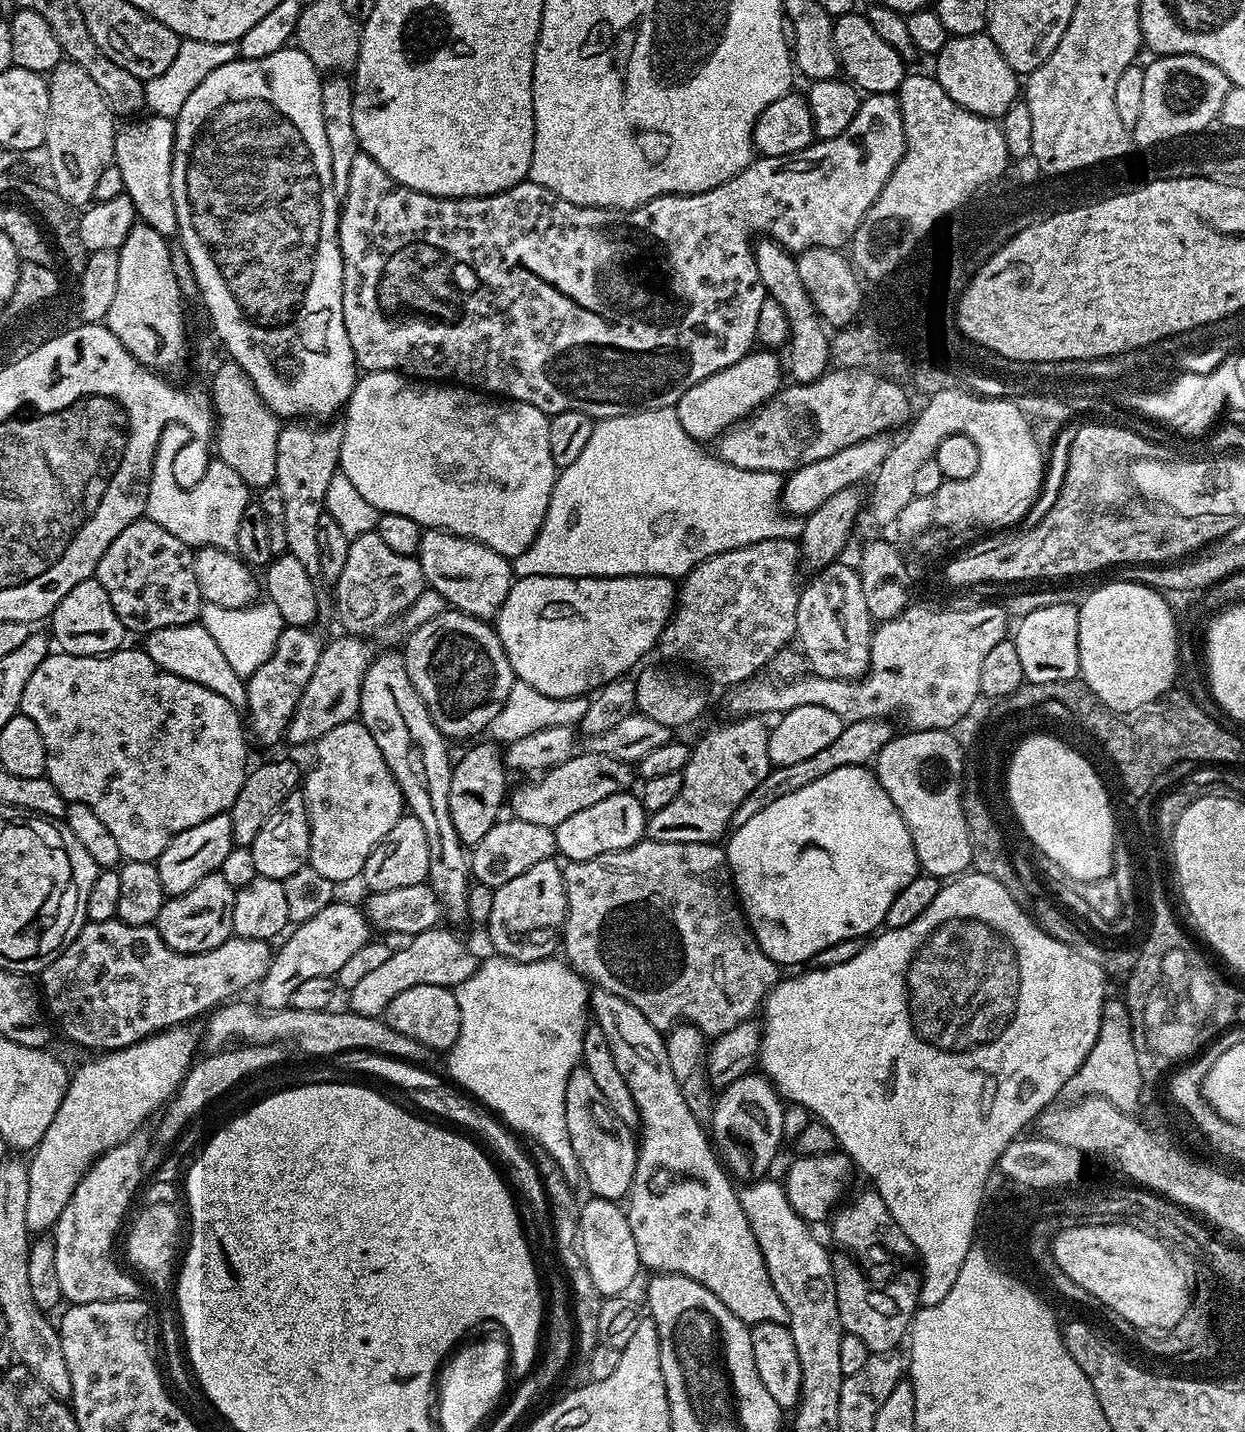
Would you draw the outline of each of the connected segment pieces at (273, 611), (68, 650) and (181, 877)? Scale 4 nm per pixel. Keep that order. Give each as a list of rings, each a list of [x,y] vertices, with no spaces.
[[[264,598],[253,602],[247,608],[223,608],[217,604],[205,603],[200,610],[199,623],[210,632],[218,642],[223,657],[230,662],[235,674],[247,678],[254,674],[274,654],[274,646],[285,630],[285,623],[278,612],[278,607],[270,599]]]
[[[95,578],[78,582],[78,586],[74,586],[74,590],[70,590],[62,602],[58,602],[50,623],[50,636],[55,647],[57,644],[60,647],[57,649],[69,656],[107,656],[110,652],[120,651],[126,644],[126,629],[111,605],[110,594]]]
[[[219,812],[214,818],[206,818],[206,822],[198,822],[198,826],[190,826],[190,830],[179,832],[154,861],[165,893],[168,896],[186,894],[186,890],[202,882],[202,878],[212,872],[220,872],[232,848],[234,849],[232,818],[228,812]]]

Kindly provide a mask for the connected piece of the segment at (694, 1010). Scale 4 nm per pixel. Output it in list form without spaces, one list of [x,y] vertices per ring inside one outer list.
[[[644,838],[640,843],[630,846],[626,850],[598,854],[598,858],[589,860],[573,860],[565,863],[562,871],[564,889],[568,899],[568,910],[562,929],[562,952],[564,948],[565,954],[563,953],[563,955],[566,957],[567,963],[571,964],[584,977],[585,981],[591,982],[597,988],[604,988],[610,994],[618,994],[618,998],[626,998],[626,1002],[630,1002],[630,1006],[638,1006],[638,1010],[642,1010],[642,1014],[646,1014],[646,1022],[650,1022],[650,1026],[654,1026],[662,1034],[675,1028],[681,1022],[693,1024],[708,1038],[726,1034],[726,1030],[734,1030],[734,1026],[738,1026],[743,1020],[753,1019],[768,997],[768,992],[778,982],[778,975],[776,976],[778,966],[764,953],[762,946],[758,946],[756,936],[744,918],[744,910],[740,906],[732,882],[732,871],[728,868],[728,853],[719,843],[679,844],[678,842],[658,842]]]

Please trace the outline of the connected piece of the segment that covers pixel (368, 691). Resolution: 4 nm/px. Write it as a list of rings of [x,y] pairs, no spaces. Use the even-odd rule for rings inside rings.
[[[388,650],[375,657],[372,665],[366,670],[362,682],[362,694],[360,695],[360,710],[358,719],[360,723],[370,730],[374,742],[378,742],[378,750],[382,750],[382,758],[386,766],[392,771],[392,777],[398,782],[400,792],[404,796],[407,811],[422,822],[426,830],[426,842],[428,843],[428,867],[427,883],[431,885],[434,894],[440,900],[443,915],[452,920],[464,920],[468,915],[466,910],[466,898],[470,887],[470,856],[466,851],[466,845],[458,838],[454,830],[454,822],[450,818],[450,778],[452,777],[453,761],[448,761],[448,748],[446,737],[436,729],[436,724],[430,718],[428,708],[424,705],[424,699],[416,692],[416,687],[410,682],[406,674],[403,655],[396,650]]]

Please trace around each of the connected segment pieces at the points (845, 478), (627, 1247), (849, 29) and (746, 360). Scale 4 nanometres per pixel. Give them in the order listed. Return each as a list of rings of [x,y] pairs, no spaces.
[[[887,435],[872,436],[868,440],[858,442],[854,446],[846,446],[838,454],[830,458],[822,458],[818,462],[810,462],[798,470],[787,473],[784,488],[780,491],[780,503],[787,515],[805,518],[817,510],[826,498],[833,497],[838,490],[852,485],[859,485],[860,480],[874,477],[883,460],[890,454],[893,441]]]
[[[588,1198],[578,1208],[578,1251],[590,1274],[590,1282],[601,1297],[612,1297],[627,1293],[628,1287],[642,1272],[638,1258],[638,1246],[634,1246],[634,1234],[630,1234],[627,1211],[617,1201]]]
[[[853,10],[844,16],[835,17],[832,25],[834,50],[840,63],[840,72],[864,94],[877,92],[895,93],[906,75],[906,65],[898,50],[885,42],[874,26],[870,26],[867,15]]]
[[[753,350],[738,362],[710,374],[710,378],[690,386],[690,390],[686,390],[686,394],[682,394],[682,398],[675,404],[682,430],[686,430],[686,434],[690,434],[694,441],[715,441],[733,424],[746,419],[780,391],[780,372],[782,376],[781,357],[779,360],[770,350]]]

